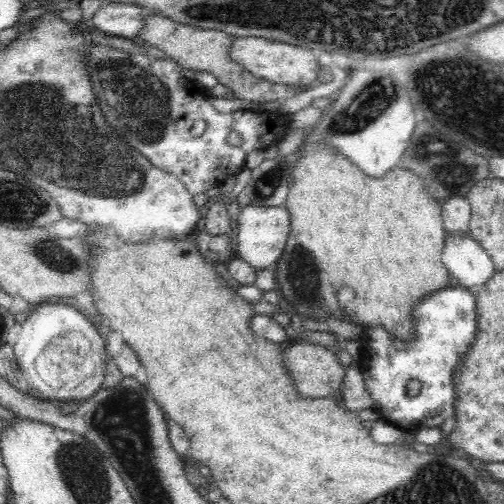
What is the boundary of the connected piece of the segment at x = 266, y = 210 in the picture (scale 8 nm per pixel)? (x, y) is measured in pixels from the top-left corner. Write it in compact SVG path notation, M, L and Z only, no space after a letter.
M248 206L239 210L238 234L235 255L245 260L255 270L273 269L276 260L284 252L291 229L289 212L285 206Z

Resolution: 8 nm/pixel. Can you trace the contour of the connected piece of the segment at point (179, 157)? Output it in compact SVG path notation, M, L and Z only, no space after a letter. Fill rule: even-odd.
M89 41L86 50L86 73L106 122L134 150L141 152L156 168L176 177L194 196L220 187L230 176L236 176L245 167L248 154L255 148L264 151L280 142L286 134L288 118L277 112L254 110L221 114L210 104L205 88L182 76L182 70L168 57L148 58L144 50L140 54L128 54L126 50L100 46L92 41ZM186 119L190 122L204 120L206 129L201 136L194 137L189 130L177 129L178 120ZM232 130L240 134L243 140L241 145L233 146L226 141Z

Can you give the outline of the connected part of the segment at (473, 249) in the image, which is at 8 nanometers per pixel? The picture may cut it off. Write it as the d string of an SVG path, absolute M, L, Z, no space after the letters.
M446 231L444 234L444 250L442 250L441 259L449 274L458 280L459 286L473 291L475 298L477 296L476 291L478 291L481 286L484 286L486 281L490 280L490 277L496 271L490 256L488 256L488 253L480 246L479 242L473 240L470 232L468 232L468 234L450 236L449 232Z

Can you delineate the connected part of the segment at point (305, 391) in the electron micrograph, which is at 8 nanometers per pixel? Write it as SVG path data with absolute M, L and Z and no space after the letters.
M304 340L293 341L293 345L282 351L284 368L289 372L296 390L309 399L335 398L341 390L345 375L344 366L335 353L328 348Z

